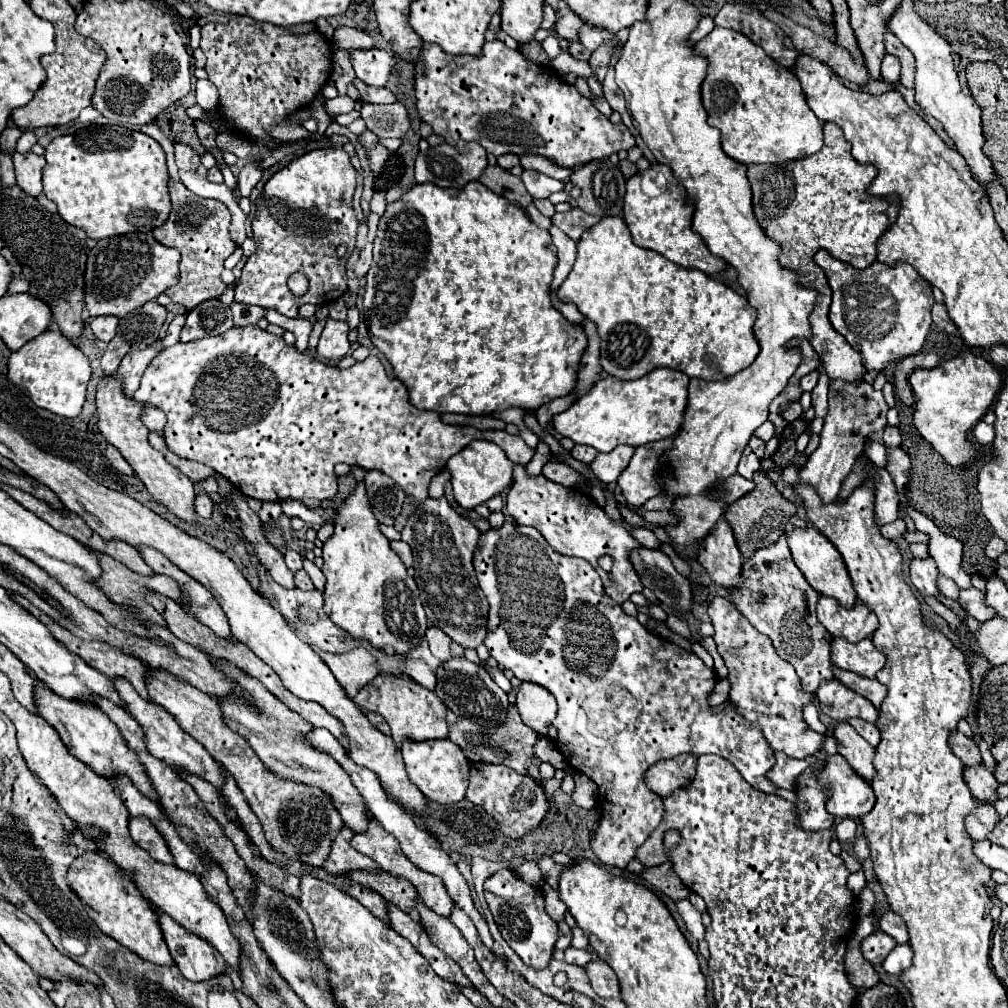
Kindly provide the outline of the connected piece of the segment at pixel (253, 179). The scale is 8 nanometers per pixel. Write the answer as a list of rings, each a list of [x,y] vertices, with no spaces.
[[[248,161],[246,167],[238,175],[238,195],[240,197],[250,197],[250,191],[256,187],[260,177],[262,177],[262,171],[258,169],[258,165]]]

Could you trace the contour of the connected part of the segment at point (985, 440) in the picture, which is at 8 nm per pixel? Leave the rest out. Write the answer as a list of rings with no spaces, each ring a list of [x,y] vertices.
[[[980,421],[972,431],[970,431],[970,435],[972,435],[972,441],[976,443],[978,441],[978,445],[990,445],[992,443],[992,439],[994,439],[994,427],[992,425],[988,425],[988,423],[984,423],[984,421]]]

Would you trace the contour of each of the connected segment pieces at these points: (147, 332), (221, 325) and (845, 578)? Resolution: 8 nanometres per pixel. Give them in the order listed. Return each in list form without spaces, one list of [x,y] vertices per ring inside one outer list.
[[[148,301],[134,313],[122,317],[118,323],[116,337],[108,343],[108,349],[100,359],[102,371],[114,375],[126,353],[140,351],[156,343],[160,339],[158,333],[164,321],[166,321],[166,307],[158,305],[156,301]]]
[[[218,299],[206,301],[186,313],[186,325],[180,333],[180,341],[196,341],[202,337],[212,337],[226,333],[232,327],[232,313]]]
[[[794,527],[788,533],[788,547],[792,551],[792,559],[796,561],[798,569],[804,573],[804,577],[808,579],[808,583],[818,593],[828,595],[828,597],[836,597],[840,601],[840,605],[844,605],[844,607],[852,607],[856,603],[856,593],[852,589],[848,569],[846,569],[840,553],[838,553],[838,549],[828,541],[826,535],[822,535],[814,527],[806,527],[806,529]]]

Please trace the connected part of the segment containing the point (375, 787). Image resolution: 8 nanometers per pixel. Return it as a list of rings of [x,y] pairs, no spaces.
[[[314,727],[312,731],[308,731],[308,733],[304,735],[304,739],[306,739],[314,749],[318,749],[318,751],[322,751],[322,753],[328,753],[330,757],[334,757],[334,759],[340,763],[340,767],[350,775],[354,787],[356,787],[356,789],[360,791],[360,795],[364,797],[368,811],[378,819],[378,823],[380,823],[390,835],[394,835],[394,837],[400,841],[400,847],[402,847],[402,851],[404,851],[404,855],[406,855],[418,869],[422,869],[422,871],[426,871],[426,873],[432,873],[432,875],[438,875],[438,877],[444,881],[444,887],[446,887],[448,895],[450,895],[450,897],[454,899],[454,903],[458,903],[458,905],[464,909],[464,913],[474,921],[474,925],[476,925],[476,929],[478,929],[478,933],[480,933],[484,945],[492,949],[494,939],[492,939],[492,935],[490,935],[490,931],[488,931],[486,921],[482,919],[482,915],[476,911],[476,907],[474,907],[474,903],[472,903],[468,883],[466,883],[466,879],[460,875],[458,867],[450,861],[448,853],[442,849],[442,845],[438,843],[438,839],[436,839],[434,835],[430,835],[422,825],[418,825],[406,811],[402,811],[402,807],[400,807],[398,803],[394,803],[394,801],[384,793],[384,789],[380,789],[382,785],[380,785],[380,779],[378,779],[378,775],[376,775],[374,771],[370,771],[370,769],[366,769],[366,767],[358,767],[354,761],[350,761],[348,755],[346,755],[346,751],[344,751],[344,747],[340,745],[340,741],[338,741],[330,731]]]

